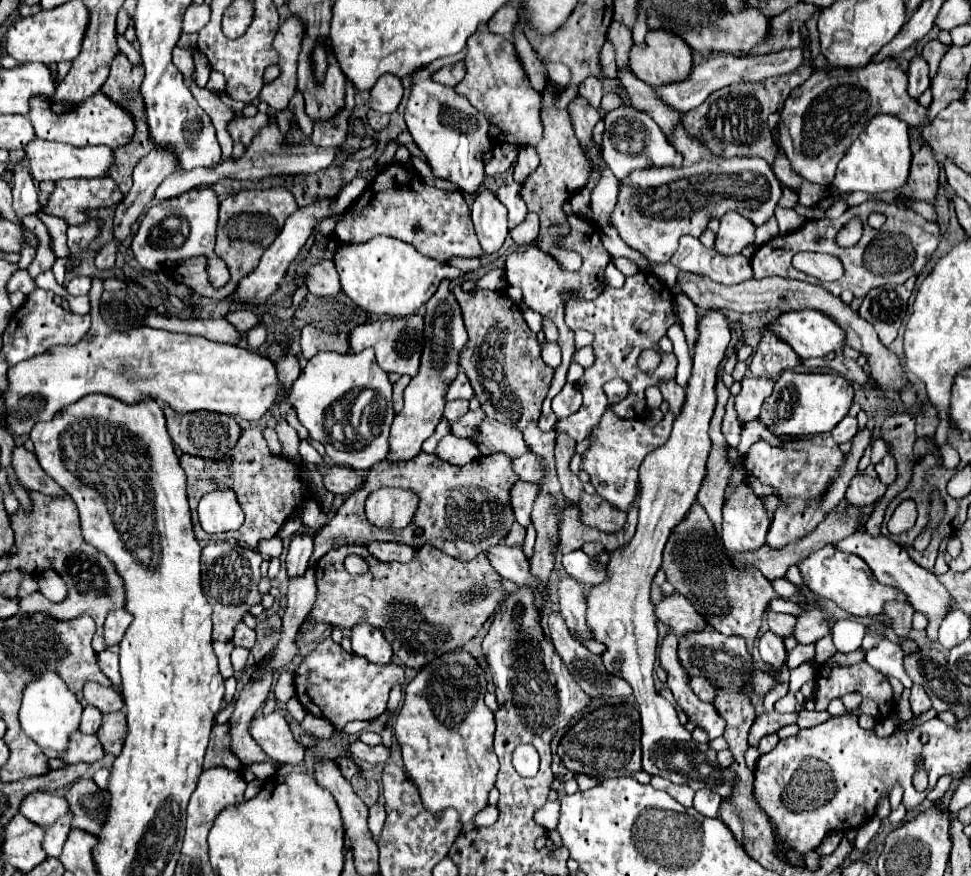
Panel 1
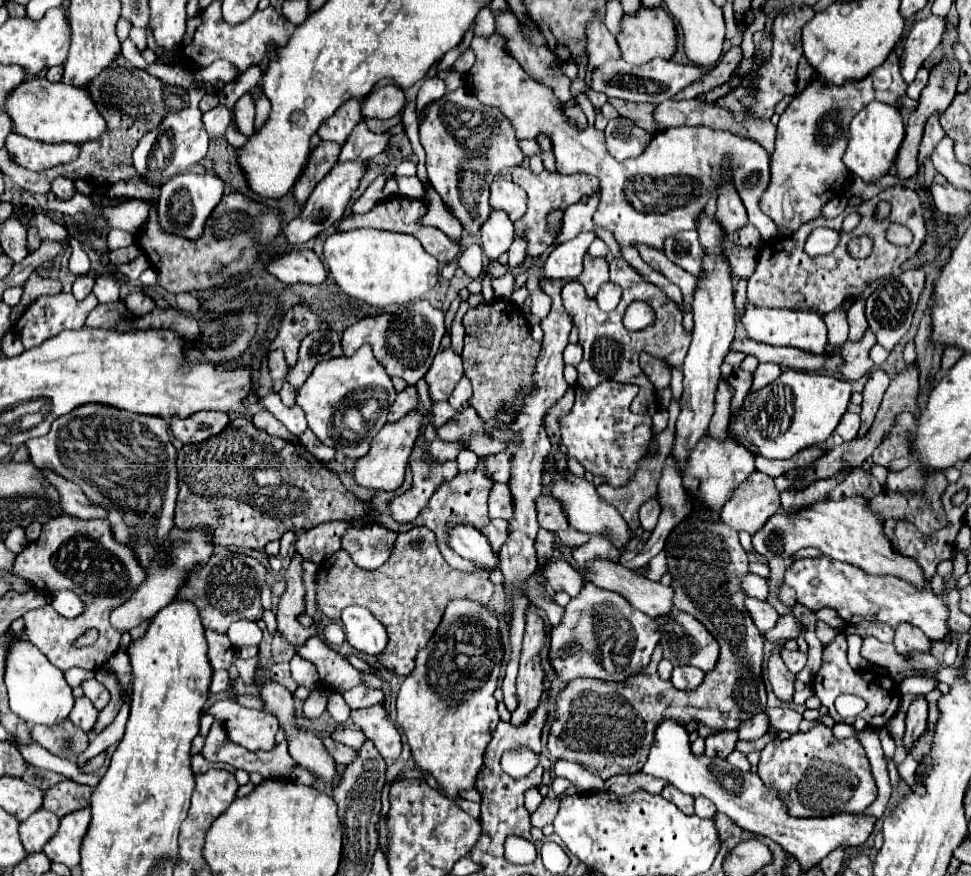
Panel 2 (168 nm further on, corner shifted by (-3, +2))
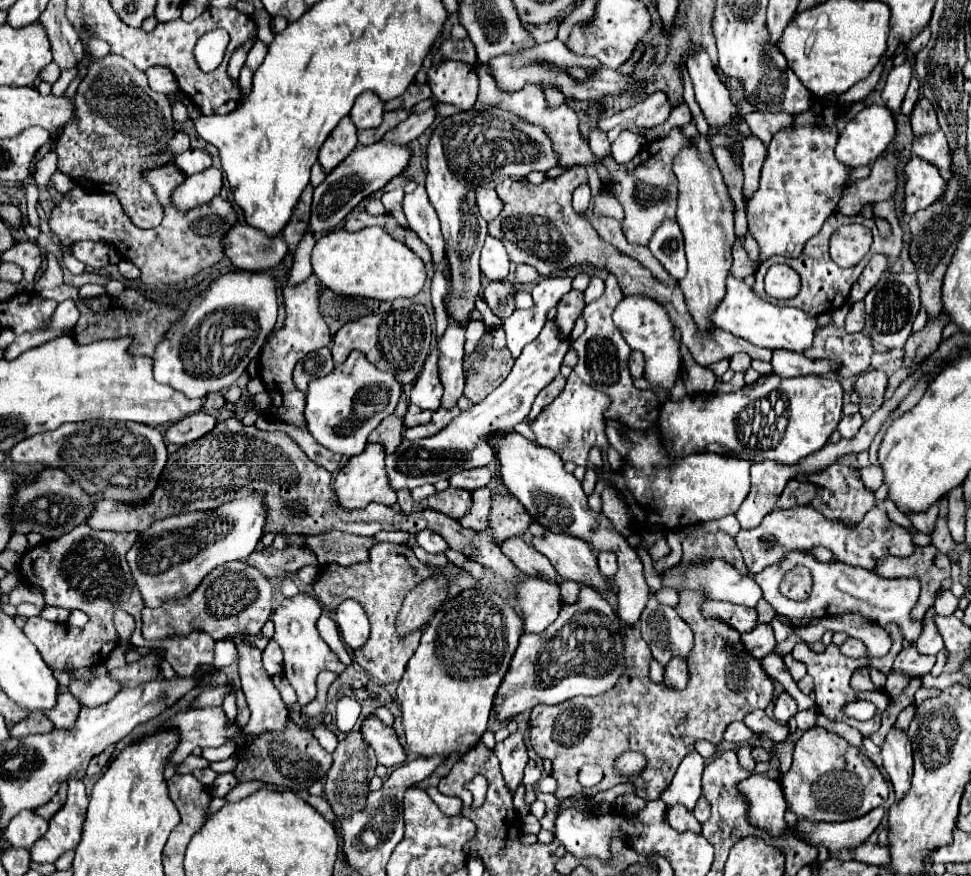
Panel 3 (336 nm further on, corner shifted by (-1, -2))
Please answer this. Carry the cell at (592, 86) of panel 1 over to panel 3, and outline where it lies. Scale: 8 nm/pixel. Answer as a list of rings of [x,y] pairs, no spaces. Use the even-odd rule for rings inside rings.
[[[594,126],[594,128],[590,130],[588,144],[590,144],[592,152],[596,152],[598,156],[608,156],[608,154],[610,154],[610,142],[608,142],[608,136],[606,136],[598,126]]]

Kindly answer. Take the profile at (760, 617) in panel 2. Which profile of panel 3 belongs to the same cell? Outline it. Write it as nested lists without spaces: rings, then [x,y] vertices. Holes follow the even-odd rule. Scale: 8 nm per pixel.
[[[708,600],[708,604],[702,606],[702,614],[712,616],[712,618],[716,618],[716,616],[724,618],[724,622],[728,622],[732,628],[742,630],[742,632],[750,632],[758,624],[756,608],[748,608],[748,606],[740,606],[740,604],[732,604],[732,602]]]

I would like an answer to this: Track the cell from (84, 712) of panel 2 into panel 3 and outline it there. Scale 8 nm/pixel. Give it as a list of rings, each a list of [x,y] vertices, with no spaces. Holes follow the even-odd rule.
[[[60,692],[60,702],[56,704],[56,710],[48,710],[48,718],[54,722],[56,728],[68,730],[76,724],[80,714],[80,702],[70,692]]]

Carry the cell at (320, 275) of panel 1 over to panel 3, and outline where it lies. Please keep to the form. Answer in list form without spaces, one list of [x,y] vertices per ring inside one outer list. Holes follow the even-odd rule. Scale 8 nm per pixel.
[[[238,222],[224,238],[224,254],[232,260],[234,266],[242,270],[274,270],[284,264],[284,258],[288,256],[288,244],[280,236],[268,238],[266,232]]]

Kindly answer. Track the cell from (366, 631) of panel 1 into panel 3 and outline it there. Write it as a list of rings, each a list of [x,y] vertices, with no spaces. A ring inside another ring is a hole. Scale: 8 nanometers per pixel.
[[[342,602],[336,610],[336,624],[340,628],[342,642],[350,650],[364,648],[370,636],[370,620],[358,602]]]

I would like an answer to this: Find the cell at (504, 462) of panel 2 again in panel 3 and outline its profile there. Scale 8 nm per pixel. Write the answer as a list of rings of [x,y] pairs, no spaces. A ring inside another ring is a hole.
[[[490,466],[482,468],[472,468],[472,470],[462,470],[450,478],[454,488],[466,488],[466,490],[478,490],[484,486],[490,486],[492,482],[492,470]]]

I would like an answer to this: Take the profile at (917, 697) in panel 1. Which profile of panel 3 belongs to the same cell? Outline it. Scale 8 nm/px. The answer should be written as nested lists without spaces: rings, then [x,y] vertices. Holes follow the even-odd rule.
[[[896,726],[890,728],[882,744],[882,760],[884,770],[894,784],[896,798],[902,798],[902,794],[908,792],[912,780],[912,740],[906,730]]]

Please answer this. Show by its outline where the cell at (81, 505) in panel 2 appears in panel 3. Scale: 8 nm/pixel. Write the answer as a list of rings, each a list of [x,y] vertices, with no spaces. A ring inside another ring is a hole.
[[[238,418],[220,420],[212,432],[196,442],[180,446],[174,454],[170,454],[160,478],[160,486],[156,488],[156,496],[148,500],[148,506],[144,506],[144,510],[124,510],[124,506],[116,506],[116,502],[112,500],[96,500],[86,524],[94,530],[142,532],[158,520],[186,512],[214,510],[230,500],[250,496],[252,490],[260,490],[264,494],[264,510],[268,514],[264,534],[312,536],[342,530],[370,536],[378,530],[406,530],[410,534],[416,534],[424,528],[432,528],[446,538],[452,550],[462,552],[472,562],[492,568],[504,580],[518,584],[526,576],[518,566],[512,564],[508,556],[504,556],[500,544],[494,542],[494,530],[466,530],[458,520],[448,518],[446,514],[438,514],[430,508],[412,512],[408,516],[398,512],[396,506],[390,508],[384,504],[368,504],[366,508],[354,510],[340,508],[332,490],[332,474],[326,468],[314,464],[286,434],[262,432],[256,426],[244,426]]]

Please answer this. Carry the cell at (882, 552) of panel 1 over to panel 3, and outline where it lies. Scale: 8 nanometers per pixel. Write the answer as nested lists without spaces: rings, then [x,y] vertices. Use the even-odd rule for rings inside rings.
[[[796,506],[788,510],[774,510],[764,518],[764,522],[752,530],[740,530],[736,536],[736,544],[744,556],[744,562],[752,574],[758,574],[760,570],[772,566],[780,558],[784,558],[786,552],[792,550],[812,550],[814,546],[824,546],[834,554],[834,560],[874,570],[876,568],[876,554],[889,553],[889,546],[901,546],[901,554],[910,555],[914,550],[912,536],[906,528],[898,526],[888,518],[888,514],[882,508],[872,508],[864,514],[860,522],[854,526],[844,520],[830,520],[822,516],[818,510],[808,506]]]

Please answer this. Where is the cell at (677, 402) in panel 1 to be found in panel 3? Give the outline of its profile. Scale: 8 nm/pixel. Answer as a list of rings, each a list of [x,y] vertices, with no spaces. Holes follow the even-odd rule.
[[[632,352],[632,356],[630,356],[630,374],[632,374],[634,380],[644,378],[644,366],[646,366],[644,354],[642,352]]]

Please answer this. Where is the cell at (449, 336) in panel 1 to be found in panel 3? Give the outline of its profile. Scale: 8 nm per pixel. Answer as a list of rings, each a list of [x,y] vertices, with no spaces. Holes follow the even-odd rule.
[[[370,442],[370,446],[366,446],[362,456],[354,456],[348,460],[348,464],[336,474],[334,478],[334,492],[338,496],[338,502],[344,508],[364,508],[370,502],[380,502],[386,506],[392,506],[396,502],[396,492],[392,490],[390,482],[388,482],[388,474],[386,474],[386,450],[382,444]]]

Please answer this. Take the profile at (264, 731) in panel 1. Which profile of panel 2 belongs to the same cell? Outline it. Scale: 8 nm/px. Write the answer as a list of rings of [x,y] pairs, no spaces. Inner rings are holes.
[[[222,700],[206,710],[214,720],[220,720],[230,742],[246,750],[272,750],[278,732],[278,720],[262,710],[250,710],[236,702]]]

